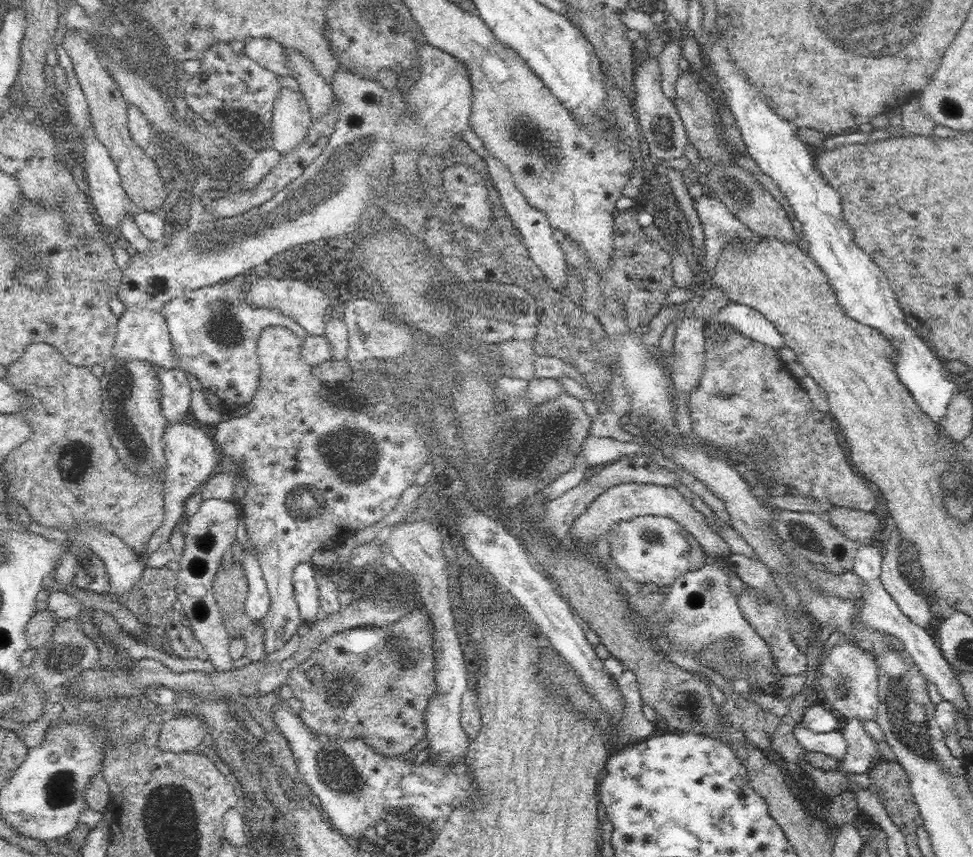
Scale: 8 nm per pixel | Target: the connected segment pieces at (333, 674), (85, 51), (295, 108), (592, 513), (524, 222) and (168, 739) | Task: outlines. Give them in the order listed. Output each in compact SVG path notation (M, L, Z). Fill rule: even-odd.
M421 604L395 624L380 627L364 626L331 634L318 650L296 668L302 676L288 676L293 697L302 703L300 720L318 738L352 740L361 738L382 756L398 756L410 752L425 737L424 713L428 701L436 693L433 626L428 611ZM313 664L324 666L324 680L317 686L307 682L306 671Z
M66 29L66 34L61 46L70 55L73 70L76 72L77 80L81 85L85 101L91 112L91 121L96 137L108 152L120 173L120 183L126 190L126 194L136 204L136 207L144 211L152 211L164 214L167 210L162 209L163 203L170 192L158 173L158 167L154 164L150 152L142 149L139 144L132 140L129 132L127 112L129 104L124 99L122 89L117 86L113 74L100 63L94 46L86 40L86 36L79 30Z
M283 88L278 91L276 102L271 116L272 127L272 146L274 149L280 151L280 156L290 152L296 148L308 134L308 128L313 121L311 110L307 104L306 98L301 94L301 91L290 90L290 88Z
M624 483L610 486L606 492L596 496L586 512L580 514L570 528L570 537L578 544L587 544L589 551L596 547L598 536L607 534L611 528L620 521L625 521L637 516L654 515L674 520L684 530L688 530L698 542L704 553L712 559L726 559L730 554L728 543L708 523L701 509L694 507L676 488L652 483Z
M488 149L485 150L483 159L487 163L490 176L492 177L492 183L494 187L498 189L498 193L500 193L502 205L505 207L508 215L510 215L512 223L518 228L518 232L520 232L520 236L522 236L522 242L524 242L528 249L528 254L542 270L548 284L556 291L565 292L567 286L566 257L564 257L564 251L562 251L560 243L554 240L554 236L552 236L553 228L550 226L550 223L548 223L548 217L544 215L544 212L528 203L524 193L516 187L516 183L514 183L514 179L512 179L512 173L508 171L508 167L506 167L500 159L496 159L490 155Z
M194 713L165 717L164 726L160 730L158 742L160 747L166 751L182 752L194 751L198 744L206 738L208 729L202 719L196 717Z

